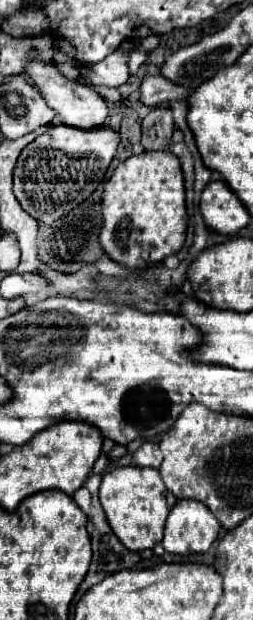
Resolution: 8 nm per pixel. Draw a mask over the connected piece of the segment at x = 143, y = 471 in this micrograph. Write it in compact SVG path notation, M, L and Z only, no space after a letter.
M123 466L123 468L115 468L103 474L103 482L99 488L101 506L107 514L109 526L113 528L115 536L127 550L141 552L161 542L165 520L169 514L165 494L167 494L167 488L161 480L159 470L155 468Z

